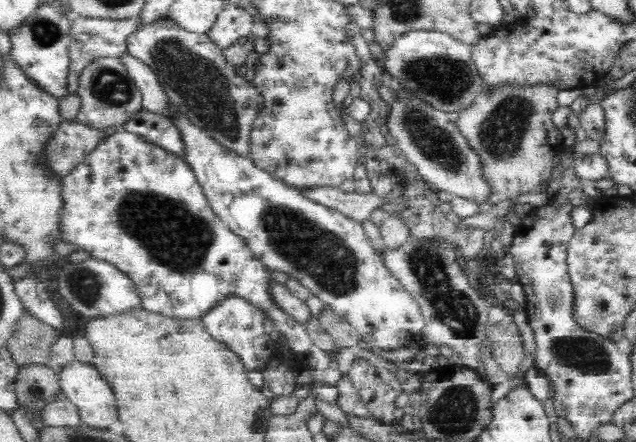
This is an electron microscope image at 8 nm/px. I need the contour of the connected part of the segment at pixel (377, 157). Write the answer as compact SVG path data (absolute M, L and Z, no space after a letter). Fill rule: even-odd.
M352 21L342 25L342 32L344 32L346 40L350 40L354 44L354 55L358 58L358 81L361 86L362 99L371 105L370 113L361 123L361 128L364 142L366 142L365 166L372 189L378 195L385 195L391 203L405 205L405 210L398 214L414 237L448 237L453 245L459 246L463 252L462 260L471 261L483 249L484 231L480 228L460 230L450 220L447 220L445 214L440 210L440 202L436 195L438 191L432 184L424 180L398 146L398 142L388 127L387 119L391 112L391 105L384 101L378 93L380 85L388 85L388 78L379 65L379 61L370 54L367 41L361 36L359 29L359 26Z

